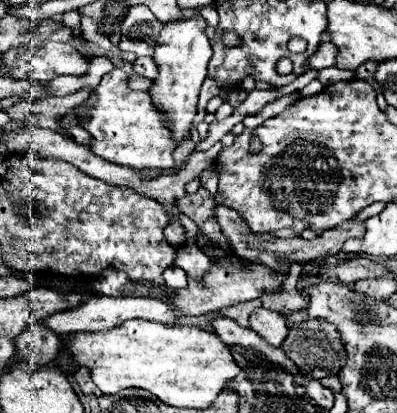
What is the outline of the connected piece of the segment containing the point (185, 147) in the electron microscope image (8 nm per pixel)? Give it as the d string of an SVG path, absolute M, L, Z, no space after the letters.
M186 137L178 147L176 147L176 151L174 151L174 159L176 159L176 167L169 171L164 171L164 175L168 175L173 173L174 171L178 171L180 169L180 165L182 165L182 161L194 151L194 147L196 147L196 143L192 141L192 137Z

